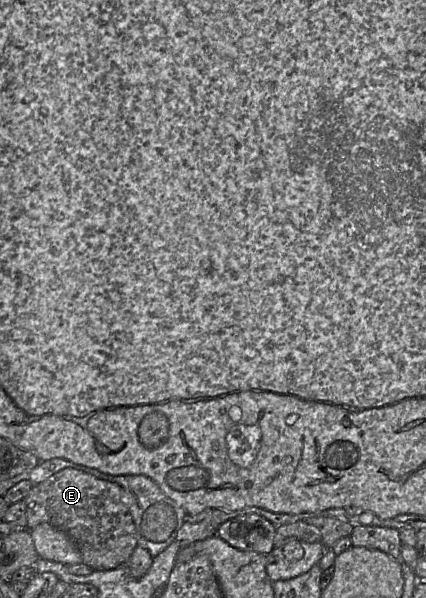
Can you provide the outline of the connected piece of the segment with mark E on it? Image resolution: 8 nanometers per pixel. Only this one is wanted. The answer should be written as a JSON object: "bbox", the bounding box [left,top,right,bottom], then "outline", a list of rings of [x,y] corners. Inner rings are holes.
{"bbox":[22,468,138,570],"outline":[[[65,468],[32,486],[22,501],[26,505],[26,529],[48,523],[65,532],[78,548],[82,563],[93,570],[112,570],[125,565],[138,546],[136,527],[124,491],[116,483]]]}

